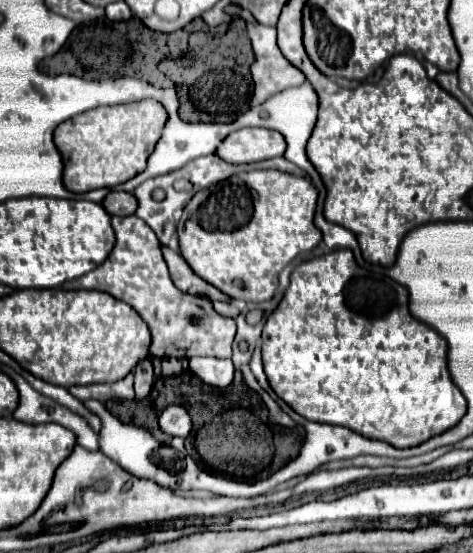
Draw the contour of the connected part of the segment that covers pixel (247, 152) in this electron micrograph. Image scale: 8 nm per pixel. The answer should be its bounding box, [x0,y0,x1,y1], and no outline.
[216,128,286,164]

